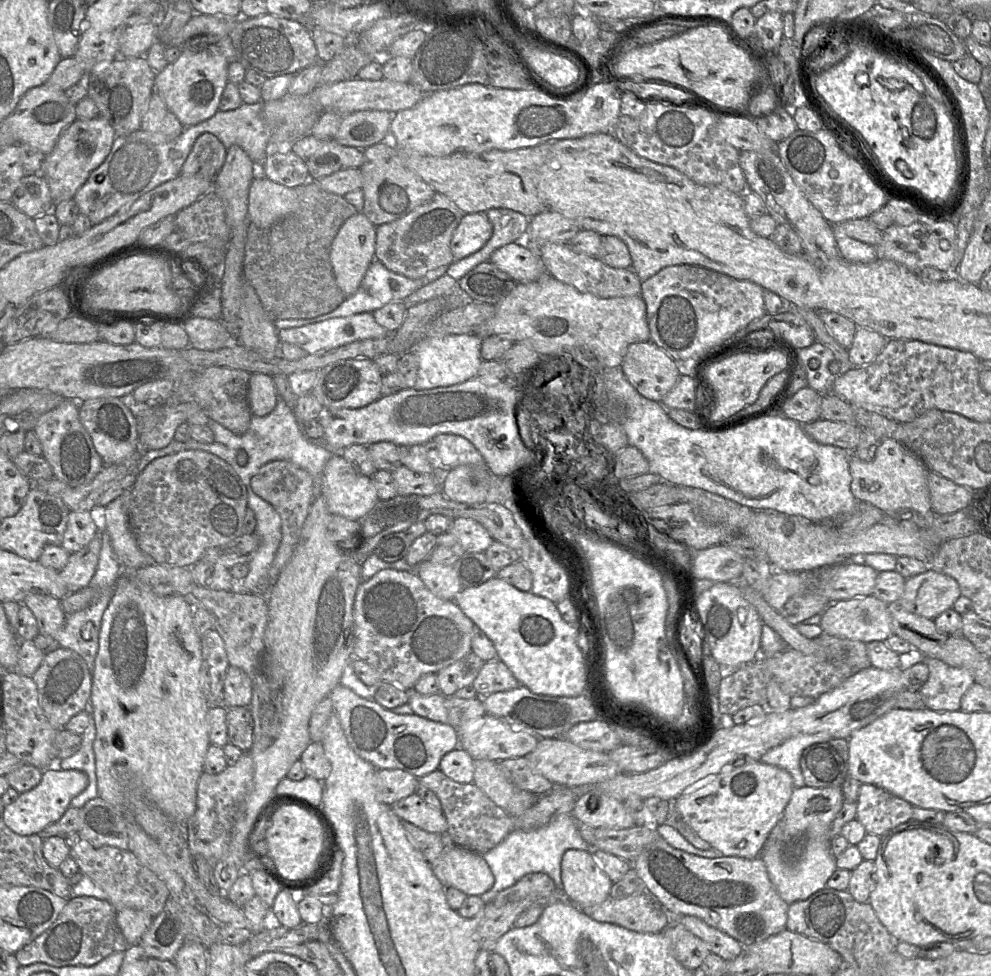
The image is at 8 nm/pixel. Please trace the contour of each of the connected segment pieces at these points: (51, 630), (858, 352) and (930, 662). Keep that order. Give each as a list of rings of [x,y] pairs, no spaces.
[[[30,593],[21,604],[32,611],[40,634],[53,636],[63,628],[66,614],[60,600],[43,593]]]
[[[858,328],[848,349],[851,366],[864,366],[874,361],[887,344],[880,333],[867,328]]]
[[[917,656],[927,665],[928,679],[919,690],[926,709],[933,711],[959,711],[961,700],[975,683],[972,674],[964,668],[951,667],[942,661]]]

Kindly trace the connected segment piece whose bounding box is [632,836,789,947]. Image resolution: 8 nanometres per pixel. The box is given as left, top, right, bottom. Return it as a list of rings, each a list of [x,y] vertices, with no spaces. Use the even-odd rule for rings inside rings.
[[[659,836],[647,844],[633,866],[646,891],[671,913],[696,916],[750,947],[786,929],[789,904],[773,886],[762,857],[705,858],[672,847]]]

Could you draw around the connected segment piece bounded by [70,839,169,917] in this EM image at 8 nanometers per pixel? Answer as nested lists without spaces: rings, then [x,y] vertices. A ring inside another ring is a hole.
[[[80,839],[70,849],[70,856],[79,869],[107,893],[109,902],[116,910],[130,908],[146,912],[152,917],[156,917],[163,910],[169,897],[165,883],[145,867],[131,851],[113,846],[95,848],[87,840]]]

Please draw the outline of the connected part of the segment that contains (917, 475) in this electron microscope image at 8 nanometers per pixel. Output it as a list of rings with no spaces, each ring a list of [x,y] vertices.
[[[883,438],[870,461],[863,461],[851,452],[849,468],[852,477],[851,492],[858,502],[868,502],[881,509],[885,515],[895,515],[907,509],[920,514],[934,513],[928,489],[929,469],[901,442]]]

